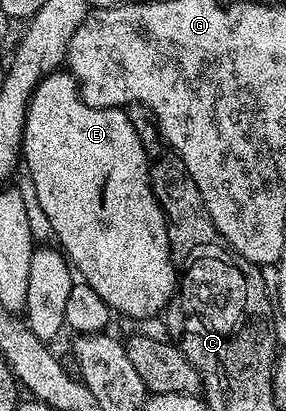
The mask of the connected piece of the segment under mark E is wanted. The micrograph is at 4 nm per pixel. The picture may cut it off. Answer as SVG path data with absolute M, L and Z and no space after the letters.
M67 72L47 74L37 84L37 88L31 94L27 102L27 115L25 116L25 132L23 133L22 161L25 163L26 173L33 180L33 188L37 188L37 201L41 204L45 216L51 221L51 233L58 249L65 255L68 263L77 271L78 277L105 300L105 304L116 315L124 314L127 318L151 318L154 314L162 315L175 293L177 275L175 266L171 263L171 241L167 235L167 221L163 210L157 204L151 187L151 175L149 173L149 156L145 148L141 148L141 140L137 140L137 132L133 132L133 124L129 124L129 116L126 109L112 108L102 110L85 104L79 96L79 83Z

